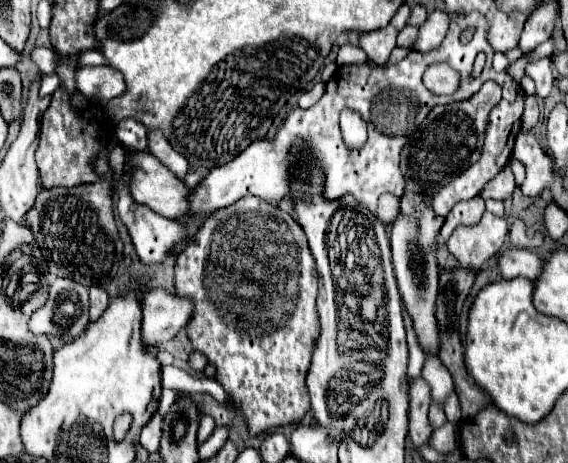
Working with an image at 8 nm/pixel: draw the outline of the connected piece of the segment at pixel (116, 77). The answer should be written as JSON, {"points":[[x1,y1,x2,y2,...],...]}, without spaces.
{"points":[[108,65,102,67,78,67,74,71,74,81,76,89,90,101,94,103,106,103,114,97,118,97,126,85,124,79,118,71,114,71]]}

